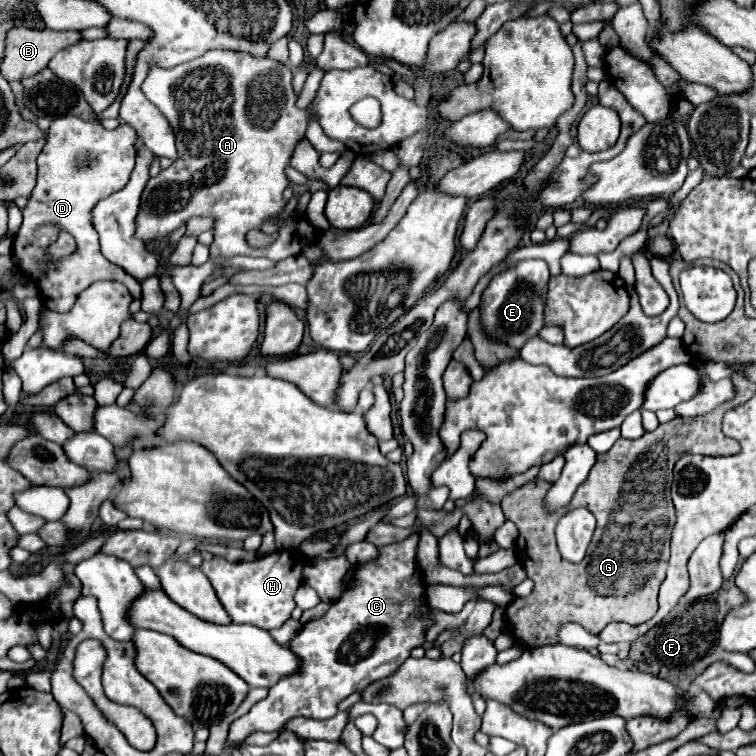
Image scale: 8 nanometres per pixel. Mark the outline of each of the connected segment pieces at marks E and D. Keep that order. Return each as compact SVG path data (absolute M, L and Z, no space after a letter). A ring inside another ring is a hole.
M520 260L514 266L508 266L500 274L490 278L490 284L482 292L480 300L480 324L488 338L504 342L514 350L520 350L526 340L538 334L544 326L544 300L548 292L548 264L544 260Z
M60 116L52 122L50 130L48 130L48 138L44 144L44 150L38 156L38 184L28 200L28 206L24 208L24 222L18 230L18 234L14 236L14 254L18 256L28 256L24 260L26 268L28 268L28 276L32 280L38 282L40 290L44 292L44 306L48 310L54 312L68 312L74 302L76 296L86 290L90 284L98 282L98 280L114 280L120 282L128 288L130 296L134 300L140 298L140 284L128 276L120 266L104 260L102 252L100 252L100 244L98 244L98 236L96 230L92 228L92 208L106 196L110 196L112 192L118 192L120 188L124 188L130 180L130 174L134 170L134 158L136 158L136 132L132 126L128 124L120 124L114 130L106 130L102 124L98 122L84 122L78 116ZM65 230L69 232L75 239L78 248L72 256L62 258L60 262L50 262L48 256L44 254L44 248L48 244L52 244L58 238L58 232Z

